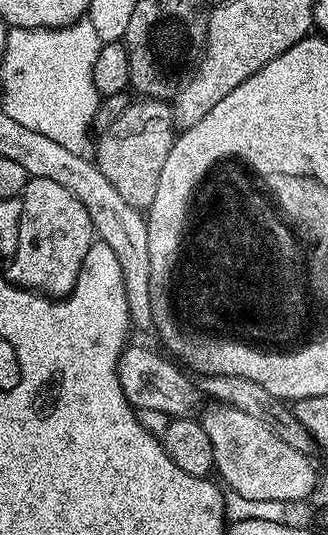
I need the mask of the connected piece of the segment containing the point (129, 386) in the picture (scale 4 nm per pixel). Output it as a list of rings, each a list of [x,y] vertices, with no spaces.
[[[134,343],[125,346],[123,353],[120,354],[120,360],[116,363],[118,381],[122,385],[122,393],[126,393],[128,404],[136,411],[159,409],[174,419],[195,416],[202,407],[202,402],[200,403],[202,392],[194,379],[192,383],[193,376],[183,366],[173,362],[163,350],[155,351],[152,347],[143,347],[140,343]]]

